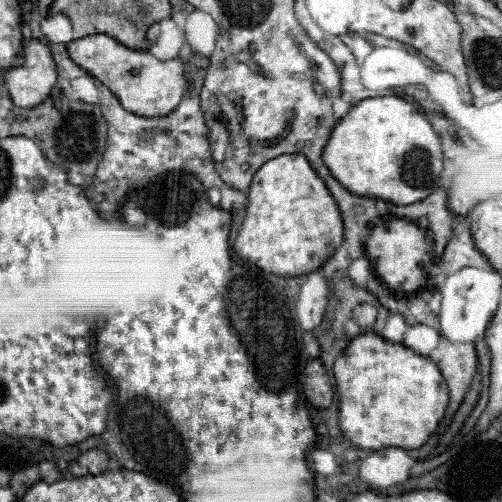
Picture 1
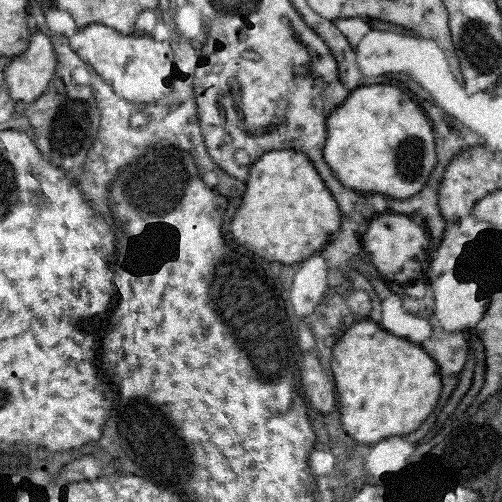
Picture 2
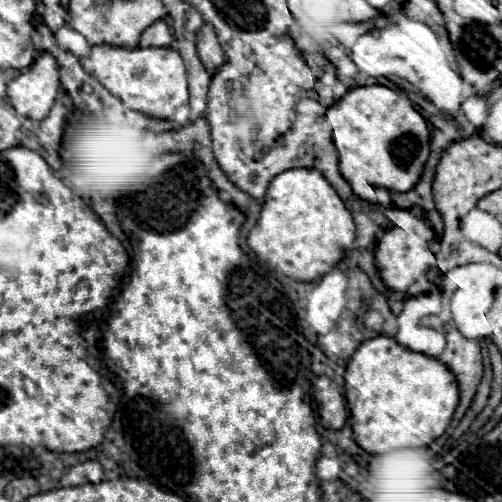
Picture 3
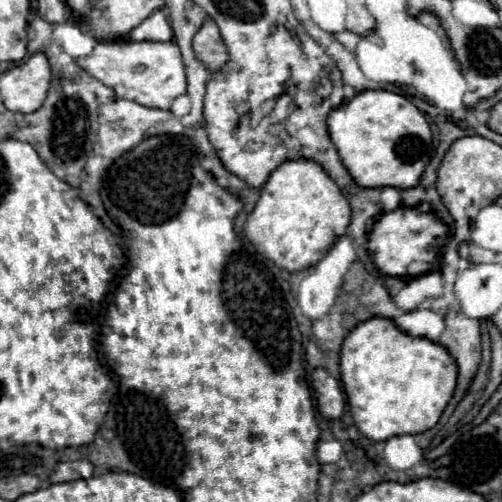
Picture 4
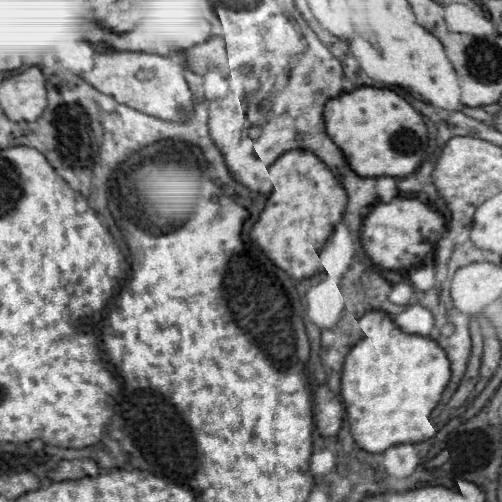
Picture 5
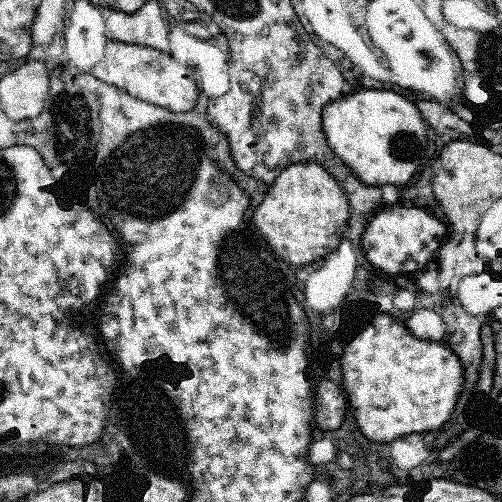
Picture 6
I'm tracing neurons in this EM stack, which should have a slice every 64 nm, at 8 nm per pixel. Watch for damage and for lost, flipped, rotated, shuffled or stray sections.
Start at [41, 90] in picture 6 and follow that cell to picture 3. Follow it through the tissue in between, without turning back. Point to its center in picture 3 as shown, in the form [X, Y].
[33, 93]

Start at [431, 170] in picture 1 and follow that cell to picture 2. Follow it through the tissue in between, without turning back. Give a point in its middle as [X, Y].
[378, 142]

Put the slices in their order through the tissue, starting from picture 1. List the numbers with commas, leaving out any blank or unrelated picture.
1, 2, 3, 4, 5, 6

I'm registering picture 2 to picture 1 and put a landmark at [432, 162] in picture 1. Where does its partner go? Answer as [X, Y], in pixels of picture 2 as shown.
[427, 156]

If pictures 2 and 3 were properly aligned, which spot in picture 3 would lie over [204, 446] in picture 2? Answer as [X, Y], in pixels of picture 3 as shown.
[206, 449]

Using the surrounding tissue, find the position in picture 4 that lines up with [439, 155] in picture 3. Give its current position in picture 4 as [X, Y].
[446, 156]

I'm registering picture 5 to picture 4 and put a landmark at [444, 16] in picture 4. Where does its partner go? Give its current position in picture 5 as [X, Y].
[440, 24]

